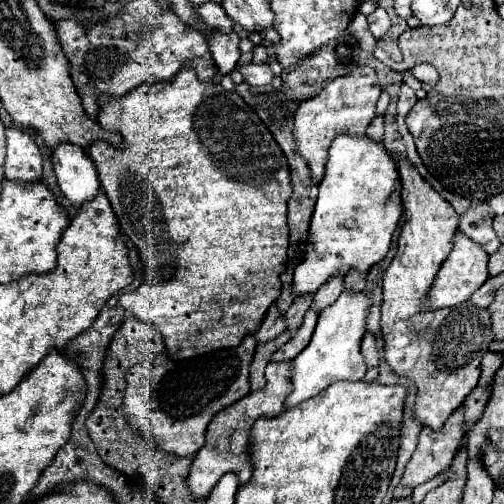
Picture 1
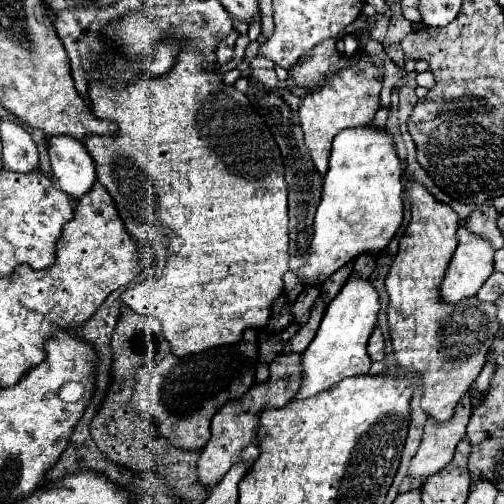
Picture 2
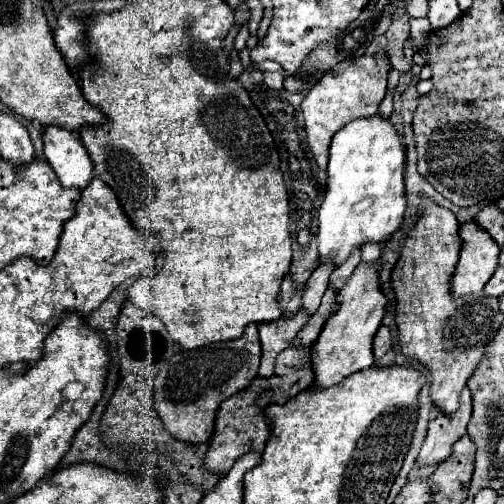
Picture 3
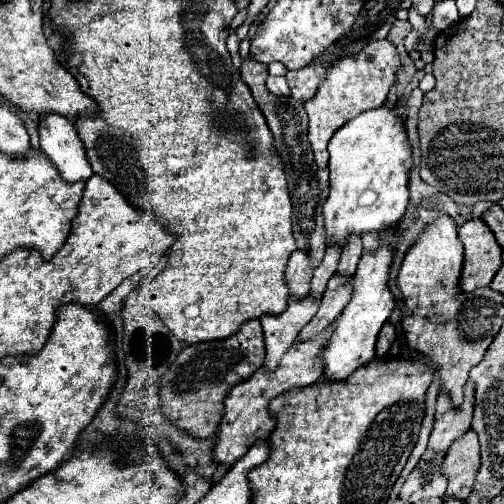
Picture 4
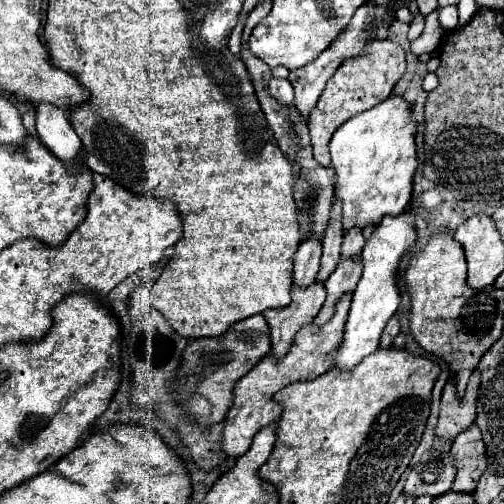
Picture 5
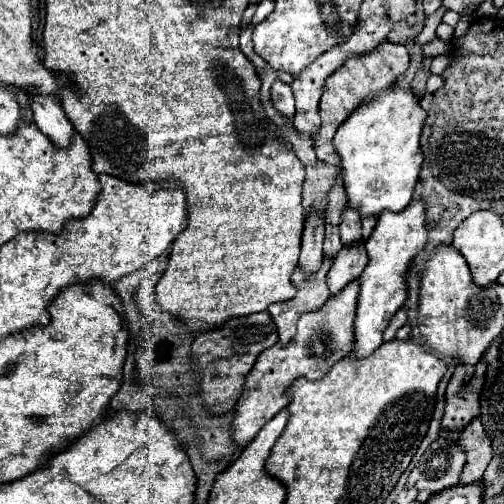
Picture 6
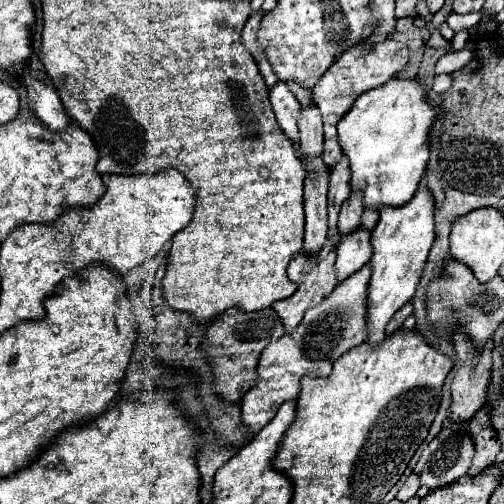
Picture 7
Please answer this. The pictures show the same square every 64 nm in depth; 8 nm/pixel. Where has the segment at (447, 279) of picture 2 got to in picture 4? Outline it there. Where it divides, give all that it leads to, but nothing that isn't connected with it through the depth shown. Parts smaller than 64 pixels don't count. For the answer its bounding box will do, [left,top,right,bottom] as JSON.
[458,218,502,292]

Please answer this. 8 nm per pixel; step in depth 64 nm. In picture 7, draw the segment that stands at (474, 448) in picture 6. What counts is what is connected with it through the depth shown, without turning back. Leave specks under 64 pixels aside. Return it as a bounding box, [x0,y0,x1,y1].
[468,408,500,476]

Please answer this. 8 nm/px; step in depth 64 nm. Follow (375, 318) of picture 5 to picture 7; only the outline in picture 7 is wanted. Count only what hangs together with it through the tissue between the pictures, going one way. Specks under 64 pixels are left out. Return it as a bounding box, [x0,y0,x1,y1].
[366,186,434,346]

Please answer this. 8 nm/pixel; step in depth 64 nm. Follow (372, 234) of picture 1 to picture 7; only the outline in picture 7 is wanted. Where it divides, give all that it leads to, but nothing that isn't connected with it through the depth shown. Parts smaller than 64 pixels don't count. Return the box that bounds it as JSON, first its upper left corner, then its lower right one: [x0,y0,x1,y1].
[338,78,436,210]

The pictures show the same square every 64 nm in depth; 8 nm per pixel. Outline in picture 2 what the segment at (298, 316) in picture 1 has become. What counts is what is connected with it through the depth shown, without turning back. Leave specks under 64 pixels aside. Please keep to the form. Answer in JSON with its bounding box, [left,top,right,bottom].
[292,286,320,326]

